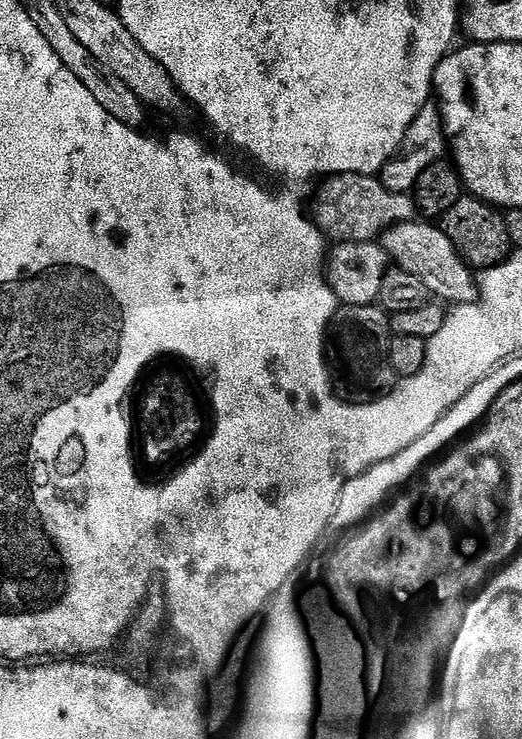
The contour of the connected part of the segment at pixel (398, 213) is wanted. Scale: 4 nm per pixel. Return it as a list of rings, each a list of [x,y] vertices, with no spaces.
[[[336,174],[325,184],[328,185],[320,196],[318,220],[329,237],[341,236],[345,242],[372,242],[383,237],[393,225],[401,224],[413,215],[413,197],[407,191],[395,192],[388,189],[375,175]]]

